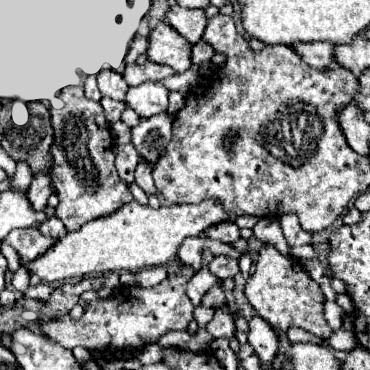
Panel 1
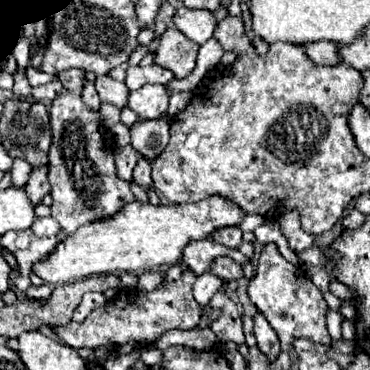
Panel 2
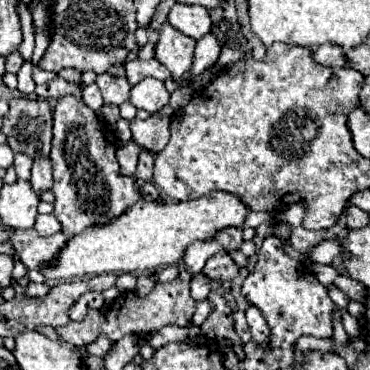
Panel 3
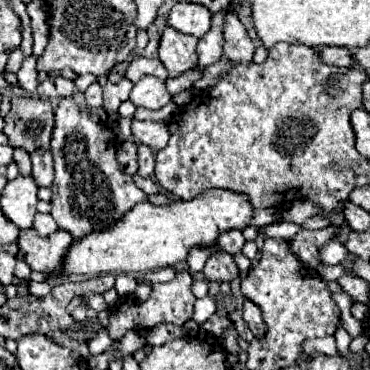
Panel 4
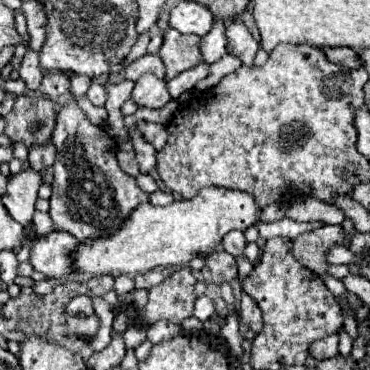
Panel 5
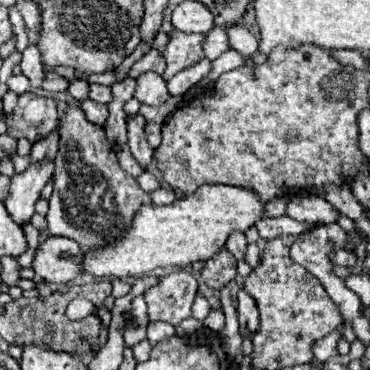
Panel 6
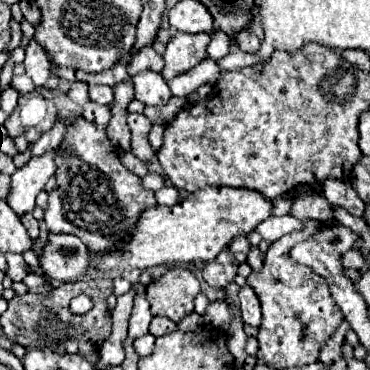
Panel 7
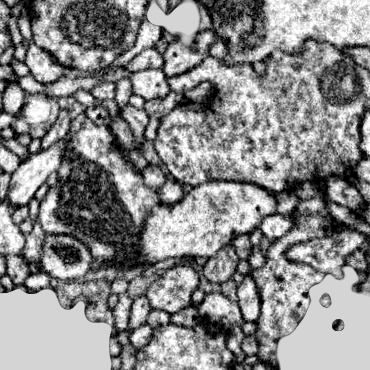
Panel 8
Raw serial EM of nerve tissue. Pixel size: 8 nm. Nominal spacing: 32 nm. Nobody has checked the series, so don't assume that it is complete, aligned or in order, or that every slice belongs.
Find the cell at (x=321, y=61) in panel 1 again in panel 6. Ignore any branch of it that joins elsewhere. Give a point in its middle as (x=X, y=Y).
(x=348, y=58)

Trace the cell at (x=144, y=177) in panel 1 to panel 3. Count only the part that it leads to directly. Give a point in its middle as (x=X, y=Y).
(x=145, y=172)

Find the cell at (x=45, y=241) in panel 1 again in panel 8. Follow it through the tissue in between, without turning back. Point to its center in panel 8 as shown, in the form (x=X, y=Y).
(x=65, y=258)

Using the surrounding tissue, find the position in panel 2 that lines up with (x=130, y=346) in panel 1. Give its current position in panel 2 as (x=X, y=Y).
(x=134, y=348)

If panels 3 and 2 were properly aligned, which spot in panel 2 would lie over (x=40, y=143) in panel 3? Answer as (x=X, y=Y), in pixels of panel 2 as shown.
(x=39, y=144)

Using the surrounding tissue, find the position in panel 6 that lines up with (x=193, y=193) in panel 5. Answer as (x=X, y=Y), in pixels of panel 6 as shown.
(x=191, y=191)

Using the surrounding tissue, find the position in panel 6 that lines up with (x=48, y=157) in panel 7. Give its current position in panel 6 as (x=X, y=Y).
(x=50, y=157)

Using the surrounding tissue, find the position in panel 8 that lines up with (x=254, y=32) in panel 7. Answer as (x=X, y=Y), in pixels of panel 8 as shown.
(x=253, y=31)

